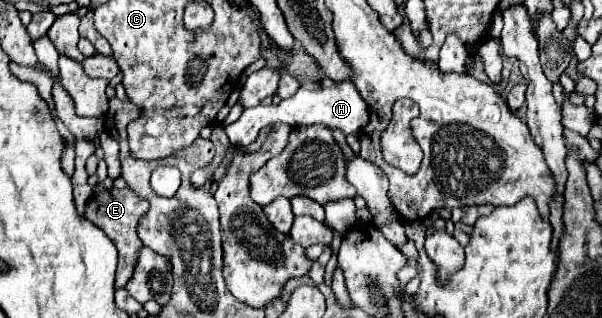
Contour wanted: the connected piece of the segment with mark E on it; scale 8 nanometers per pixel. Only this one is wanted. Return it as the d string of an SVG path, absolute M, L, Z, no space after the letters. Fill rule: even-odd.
M116 188L104 190L102 194L92 196L88 200L84 218L90 220L92 224L96 224L104 234L108 234L108 238L112 240L112 244L118 250L118 268L116 268L116 284L114 284L116 290L124 288L126 282L128 282L128 276L132 276L132 264L136 262L136 252L138 252L140 244L142 244L138 234L136 234L136 224L138 224L140 216L146 210L148 210L148 202L140 200L130 188L124 188L124 190L116 190Z

